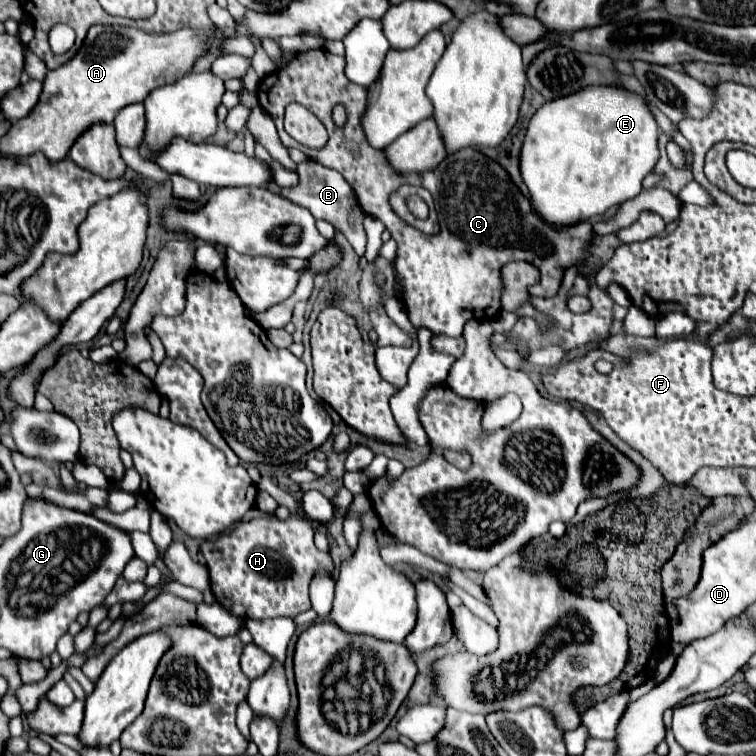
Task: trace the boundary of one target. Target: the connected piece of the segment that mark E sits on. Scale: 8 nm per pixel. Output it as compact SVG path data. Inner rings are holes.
M596 85L596 87L584 87L580 89L578 93L572 93L564 99L556 99L556 101L548 101L544 103L536 113L534 117L530 119L530 125L528 125L528 131L526 131L526 139L524 139L524 145L522 145L522 155L520 155L520 171L522 171L522 179L524 183L528 185L530 189L530 197L532 197L532 205L536 207L536 211L540 211L544 215L544 219L548 219L548 223L560 223L560 227L564 223L578 223L578 221L584 221L584 219L590 219L590 217L596 217L596 215L602 215L606 213L610 207L614 205L620 205L632 197L636 197L640 191L642 191L642 179L654 169L658 161L658 123L654 119L654 115L650 113L648 109L648 103L638 95L638 93L632 93L624 87L618 87L618 85Z

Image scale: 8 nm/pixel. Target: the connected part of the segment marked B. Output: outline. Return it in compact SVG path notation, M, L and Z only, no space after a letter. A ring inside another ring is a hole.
M316 161L300 163L300 181L298 181L298 185L288 187L288 189L280 189L280 187L276 187L276 185L272 187L272 183L268 183L266 189L272 191L272 193L278 193L278 195L284 195L286 199L290 199L296 205L308 207L316 219L326 219L328 223L332 223L348 239L348 243L354 247L354 251L360 257L364 255L364 251L366 251L366 231L364 231L362 221L364 221L366 213L360 209L352 187L346 183L346 179L340 173L320 165Z

